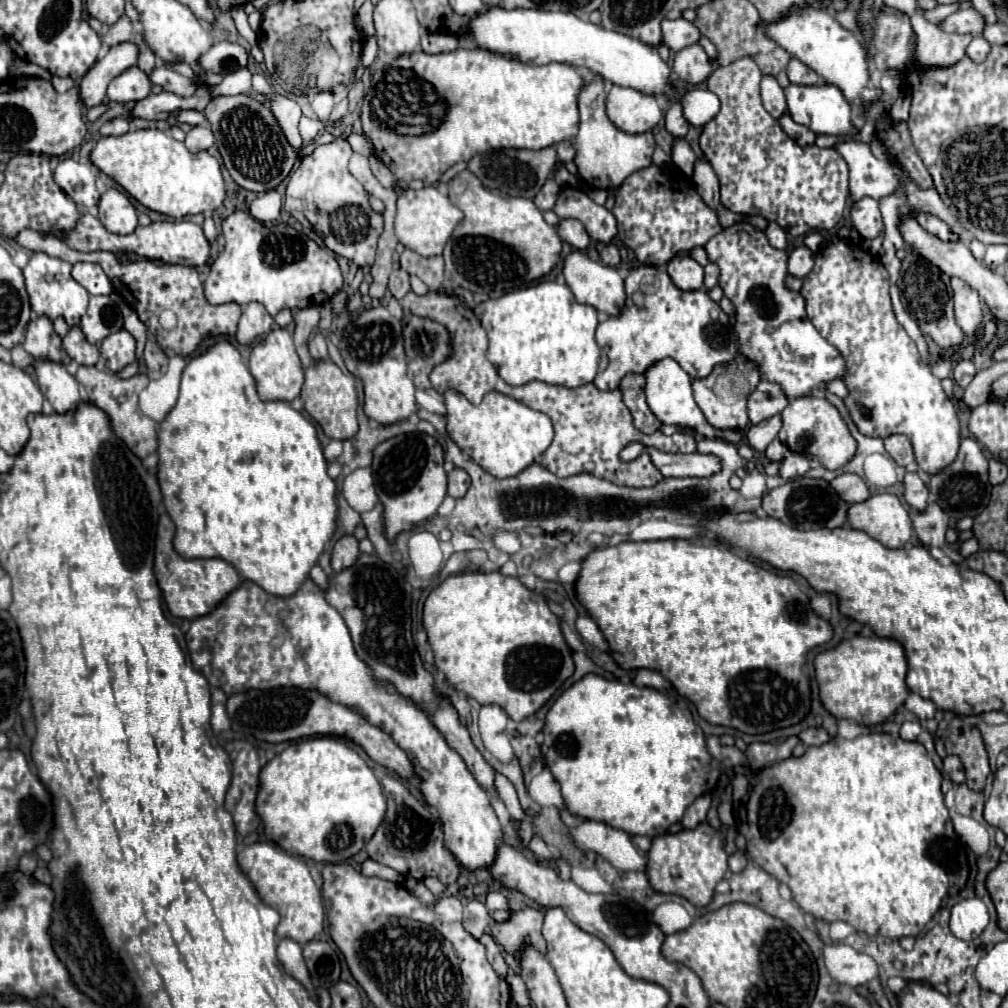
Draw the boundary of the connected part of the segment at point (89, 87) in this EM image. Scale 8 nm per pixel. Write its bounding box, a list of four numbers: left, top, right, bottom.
[80,42,138,108]

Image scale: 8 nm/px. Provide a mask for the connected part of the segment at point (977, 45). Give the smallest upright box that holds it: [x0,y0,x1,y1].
[966,36,990,62]

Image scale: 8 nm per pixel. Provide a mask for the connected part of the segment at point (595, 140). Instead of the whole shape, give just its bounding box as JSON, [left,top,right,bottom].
[574,78,654,188]

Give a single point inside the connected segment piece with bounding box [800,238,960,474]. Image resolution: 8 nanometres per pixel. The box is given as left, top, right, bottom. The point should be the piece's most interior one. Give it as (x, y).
(847, 294)

